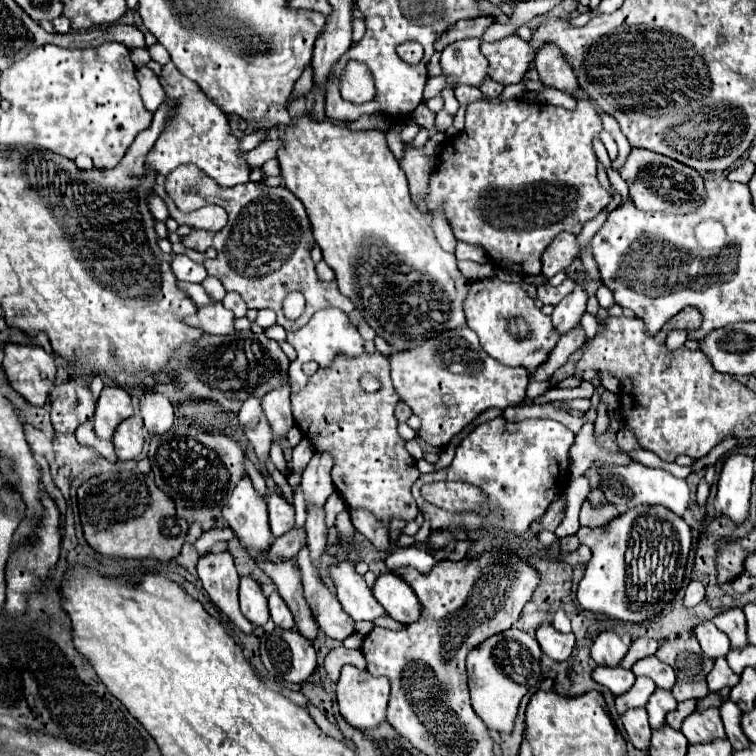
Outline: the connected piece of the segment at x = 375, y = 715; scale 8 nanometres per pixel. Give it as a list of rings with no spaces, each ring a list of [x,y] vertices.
[[[344,666],[336,696],[340,716],[354,728],[378,728],[386,720],[390,682],[374,678],[366,670]]]

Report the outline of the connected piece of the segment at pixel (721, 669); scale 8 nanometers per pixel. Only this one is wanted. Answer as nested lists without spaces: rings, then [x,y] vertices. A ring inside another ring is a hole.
[[[718,658],[712,672],[708,674],[710,692],[720,692],[724,686],[732,688],[736,684],[738,684],[738,676],[730,670],[730,666],[726,664],[726,658]]]

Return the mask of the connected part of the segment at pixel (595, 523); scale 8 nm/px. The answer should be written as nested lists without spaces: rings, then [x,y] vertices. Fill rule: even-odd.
[[[584,504],[580,510],[580,526],[604,528],[608,522],[612,522],[618,516],[620,516],[620,512],[612,504],[606,504],[600,508],[592,508],[590,504]]]

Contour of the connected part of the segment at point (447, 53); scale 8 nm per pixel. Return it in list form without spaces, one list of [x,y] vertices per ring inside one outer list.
[[[478,38],[456,40],[442,50],[442,74],[456,78],[456,84],[480,86],[488,76],[488,60],[480,52]]]

